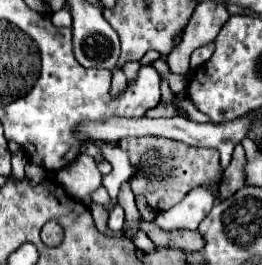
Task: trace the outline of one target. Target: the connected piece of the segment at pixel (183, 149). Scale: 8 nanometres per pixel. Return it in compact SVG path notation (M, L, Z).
M144 136L144 138L122 138L118 144L122 150L130 152L130 162L138 168L138 172L128 180L132 192L136 196L144 196L152 210L164 212L178 204L190 190L198 186L214 188L214 196L218 198L218 186L222 178L220 170L220 154L212 148L192 148L184 142Z

